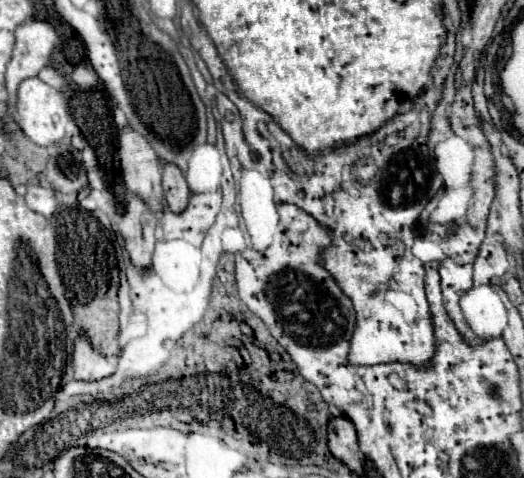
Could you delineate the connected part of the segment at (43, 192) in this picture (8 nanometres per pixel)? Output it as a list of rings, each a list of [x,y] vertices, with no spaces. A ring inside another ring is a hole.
[[[28,186],[26,192],[26,204],[28,208],[32,208],[38,214],[44,214],[46,218],[50,218],[56,210],[56,196],[52,188],[44,188],[44,186]]]

